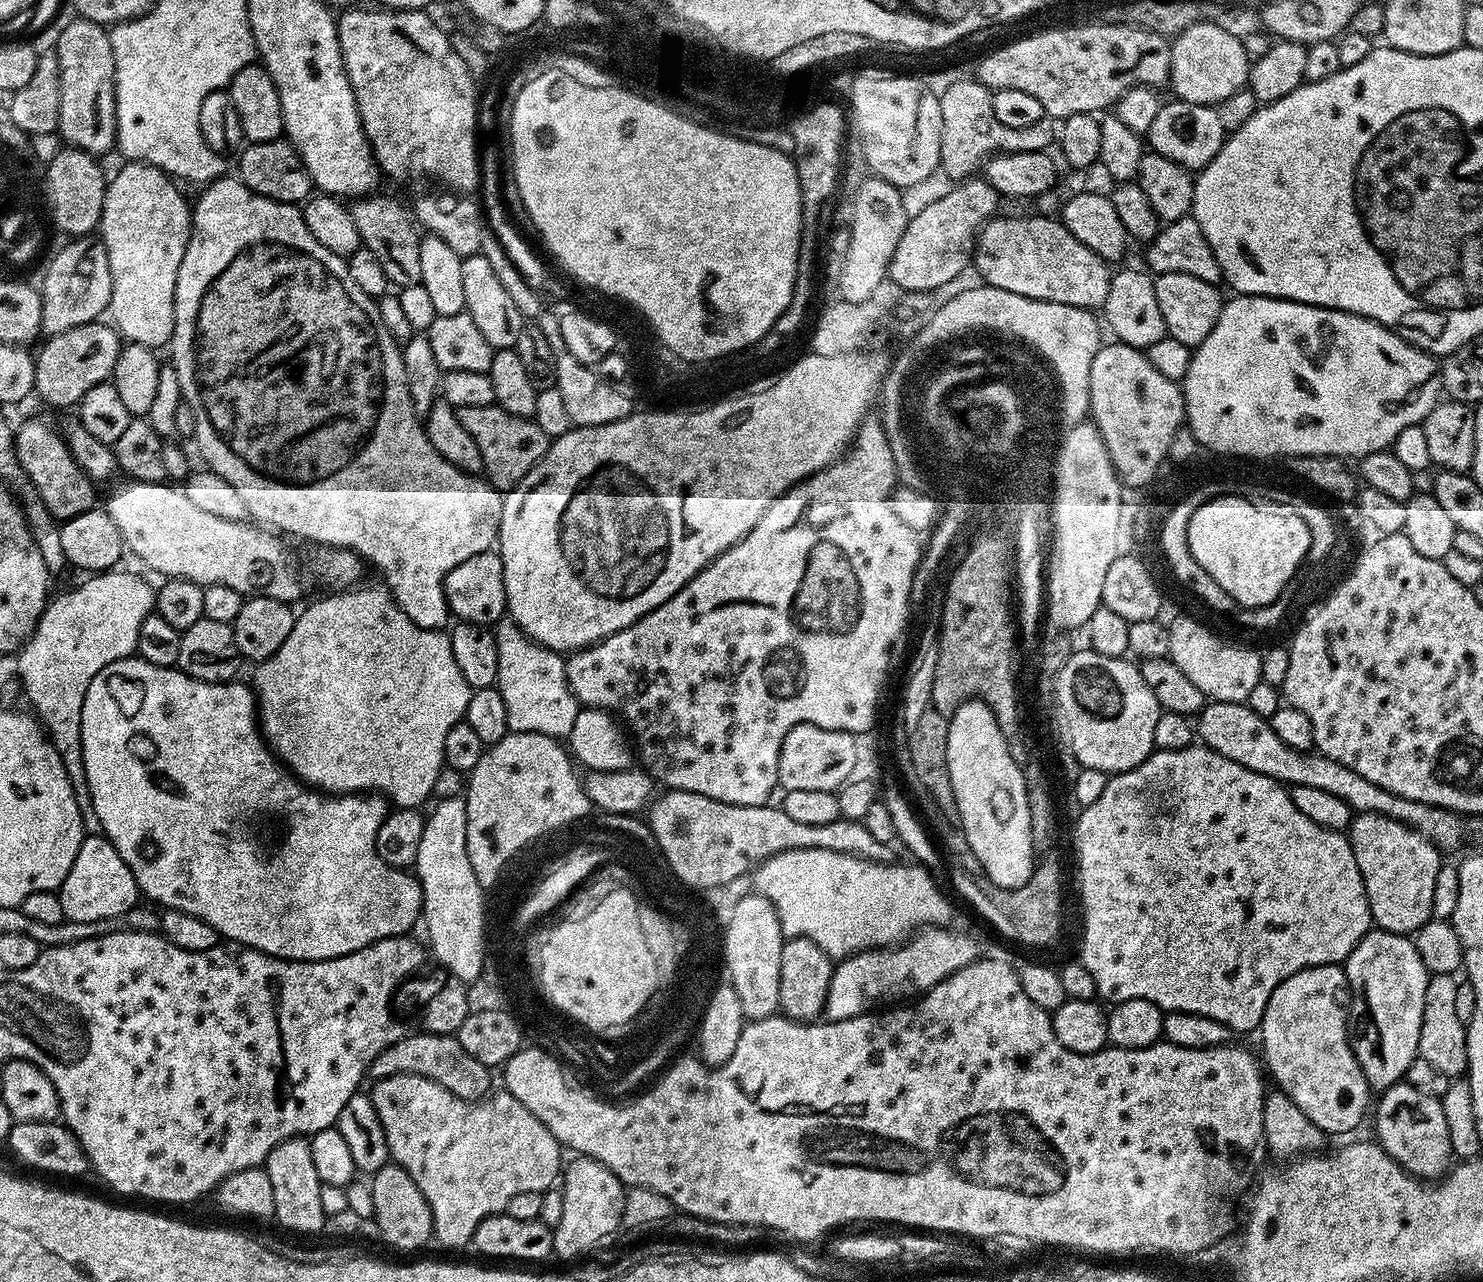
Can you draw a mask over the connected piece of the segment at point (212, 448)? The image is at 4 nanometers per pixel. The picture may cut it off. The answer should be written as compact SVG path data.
M231 174L212 181L201 192L204 193L197 198L196 204L194 200L190 242L186 254L182 254L182 266L178 266L178 282L174 286L174 330L170 341L170 362L174 370L178 370L180 395L183 403L194 410L194 443L200 447L201 458L211 471L226 478L226 482L238 490L253 521L281 533L313 540L316 546L348 548L370 564L372 560L373 566L384 575L383 583L392 593L392 599L408 615L410 622L423 628L443 629L444 623L450 620L444 593L446 574L450 574L454 566L462 566L466 558L487 552L497 543L503 495L487 479L458 470L430 446L421 417L410 402L401 349L390 338L386 326L382 326L379 303L362 294L354 278L350 278L347 259L326 250L326 246L310 234L303 211L295 204L283 204L254 194L254 190Z

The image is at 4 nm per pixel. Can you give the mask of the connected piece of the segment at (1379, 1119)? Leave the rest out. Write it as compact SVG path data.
M1406 1082L1383 1089L1379 1096L1380 1101L1374 1104L1374 1116L1376 1112L1375 1139L1380 1147L1411 1176L1429 1182L1443 1177L1449 1171L1454 1157L1440 1097L1422 1094L1422 1090L1414 1090L1414 1086Z

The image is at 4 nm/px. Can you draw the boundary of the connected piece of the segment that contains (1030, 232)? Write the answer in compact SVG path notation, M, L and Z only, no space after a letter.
M1000 214L981 228L974 253L974 268L980 271L979 279L1026 298L1089 310L1103 309L1112 281L1109 261L1082 246L1059 219L1031 215L1004 217Z

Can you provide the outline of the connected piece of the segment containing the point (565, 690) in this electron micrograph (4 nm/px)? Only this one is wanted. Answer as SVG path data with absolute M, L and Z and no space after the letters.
M504 623L495 629L498 646L498 678L495 687L502 694L509 729L513 732L567 738L574 730L574 718L578 718L582 706L566 682L565 657L531 640L517 624Z

